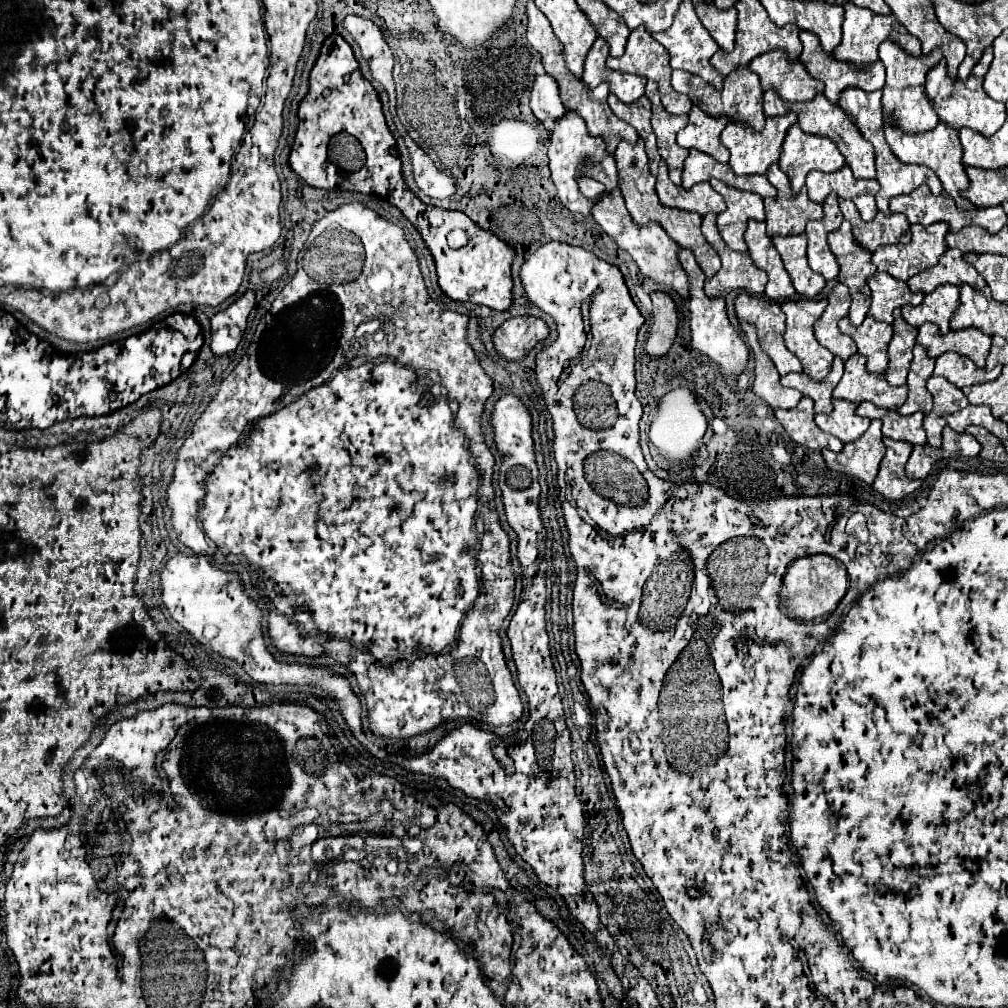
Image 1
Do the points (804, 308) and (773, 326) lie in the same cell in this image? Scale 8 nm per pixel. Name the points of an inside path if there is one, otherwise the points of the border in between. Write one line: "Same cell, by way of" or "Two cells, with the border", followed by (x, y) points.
Two cells, with the border (781, 302), (782, 311), (787, 317), (784, 341), (786, 347), (801, 361), (803, 372)

